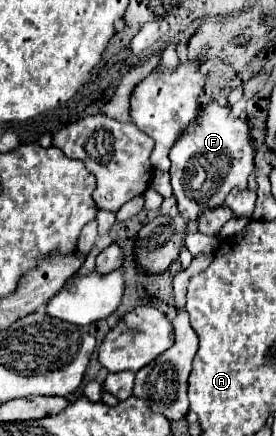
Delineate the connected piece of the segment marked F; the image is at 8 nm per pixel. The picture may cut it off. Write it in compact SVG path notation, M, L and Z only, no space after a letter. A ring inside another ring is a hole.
M213 100L173 144L169 152L171 186L177 196L179 212L187 214L189 222L195 222L199 210L221 206L233 188L247 188L247 178L253 172L255 154L249 130L251 126L247 120L231 116L231 108L227 104L219 104L217 100Z

